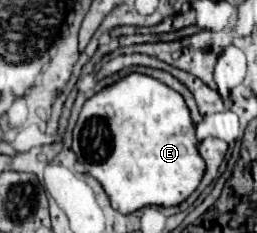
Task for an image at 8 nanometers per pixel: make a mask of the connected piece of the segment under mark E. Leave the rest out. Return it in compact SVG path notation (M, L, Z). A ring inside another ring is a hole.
M129 73L85 101L73 129L73 153L101 183L111 207L123 215L149 205L183 203L205 173L185 99L165 83L141 73Z

